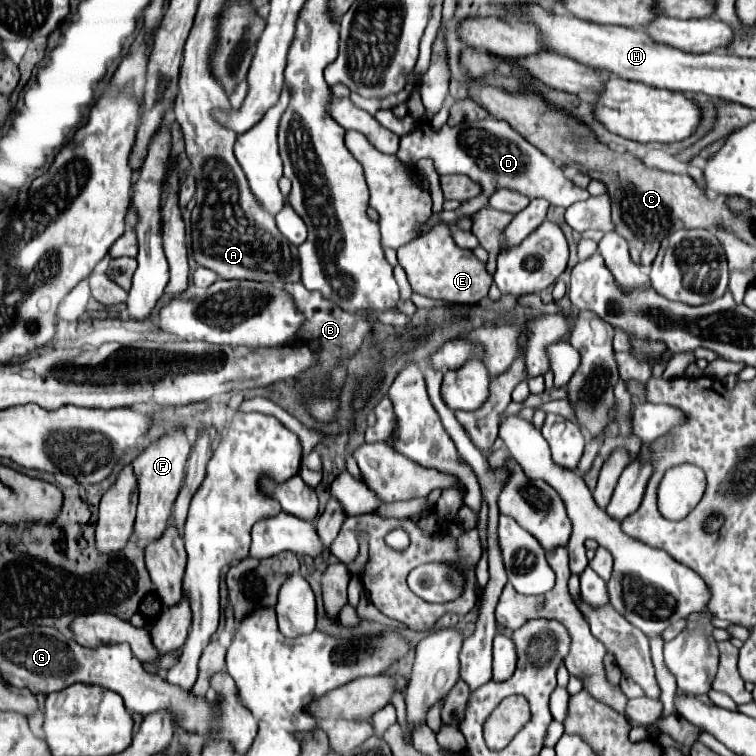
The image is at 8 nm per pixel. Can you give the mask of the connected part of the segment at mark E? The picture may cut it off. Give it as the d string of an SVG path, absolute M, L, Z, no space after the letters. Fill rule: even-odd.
M435 225L429 233L409 241L397 251L397 259L407 273L411 289L431 299L443 299L451 303L479 303L483 297L487 297L487 291L493 283L485 263L481 263L473 253L465 253L461 247L457 247L449 225Z

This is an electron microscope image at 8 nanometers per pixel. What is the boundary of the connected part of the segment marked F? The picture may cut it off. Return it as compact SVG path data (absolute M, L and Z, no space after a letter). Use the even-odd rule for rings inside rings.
M173 433L173 435L161 437L159 441L151 443L131 465L137 477L137 489L139 489L135 535L137 535L137 547L141 551L145 551L149 543L159 539L159 535L163 535L163 531L169 525L173 503L183 487L185 463L187 463L189 451L191 451L191 445L187 437L183 433Z

